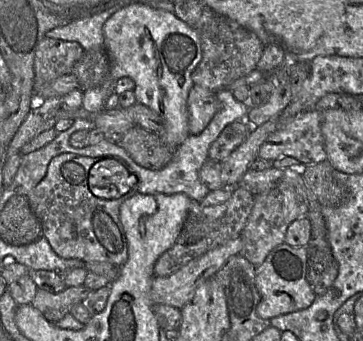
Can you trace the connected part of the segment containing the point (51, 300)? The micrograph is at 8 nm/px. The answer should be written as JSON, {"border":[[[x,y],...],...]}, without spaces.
{"border":[[[83,285],[66,287],[58,293],[38,288],[31,305],[48,321],[55,323],[68,314],[74,304],[81,303],[93,291]]]}

